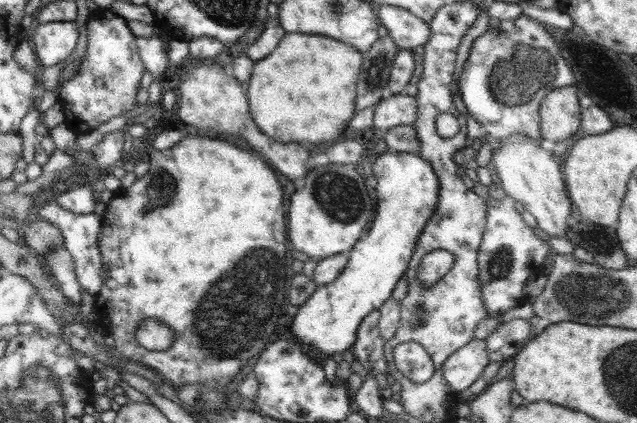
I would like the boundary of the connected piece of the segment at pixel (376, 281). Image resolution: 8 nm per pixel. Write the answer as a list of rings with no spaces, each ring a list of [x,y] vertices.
[[[382,152],[372,163],[372,172],[377,179],[377,186],[372,190],[376,203],[376,215],[372,218],[365,234],[353,245],[348,253],[348,261],[341,274],[323,286],[316,286],[315,292],[299,307],[291,322],[290,332],[293,338],[305,347],[315,348],[332,356],[337,352],[351,349],[357,340],[357,329],[365,316],[374,310],[379,310],[383,303],[392,296],[397,281],[408,269],[419,235],[427,220],[435,212],[438,202],[439,180],[433,172],[431,164],[418,154],[409,152]]]

